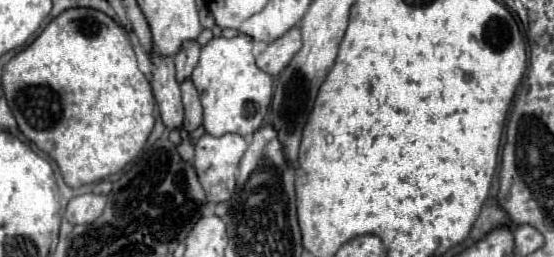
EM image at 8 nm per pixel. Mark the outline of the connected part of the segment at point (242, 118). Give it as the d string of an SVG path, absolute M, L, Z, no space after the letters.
M237 35L231 39L213 37L201 49L201 57L191 73L191 81L201 95L203 127L215 137L225 133L255 133L263 123L273 97L273 77L257 69L253 57L253 39L249 35Z

